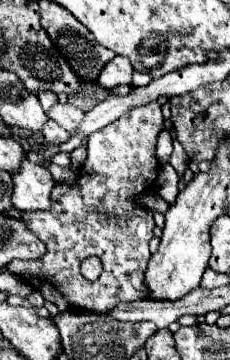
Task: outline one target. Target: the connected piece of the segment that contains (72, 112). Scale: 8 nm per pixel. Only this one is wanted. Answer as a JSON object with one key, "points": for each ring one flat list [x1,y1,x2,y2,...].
{"points":[[58,103,52,111,48,111,48,117,50,119,54,119,60,127,64,127,66,131,76,131,78,127,80,127,80,123,84,121,84,111,82,109,78,109,78,107,74,107,74,105,70,105,70,103,66,103,66,105,62,105,62,103]]}

